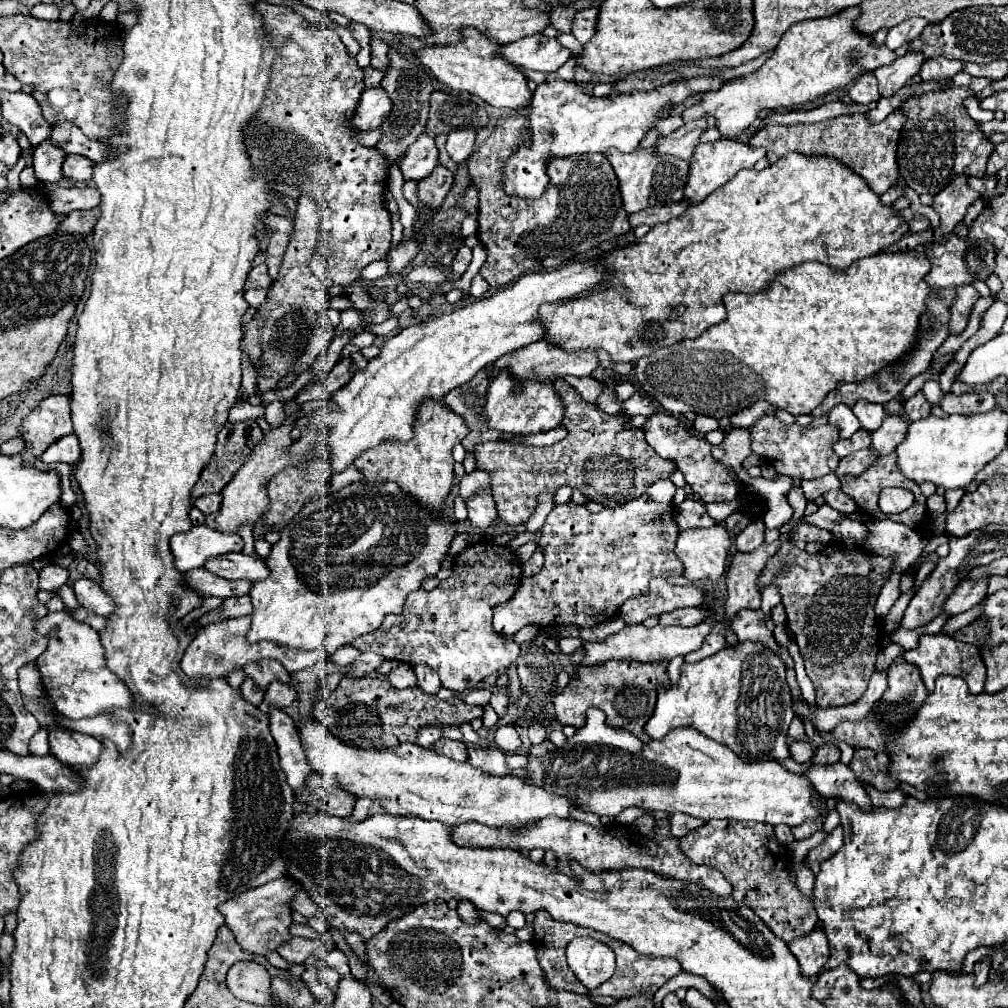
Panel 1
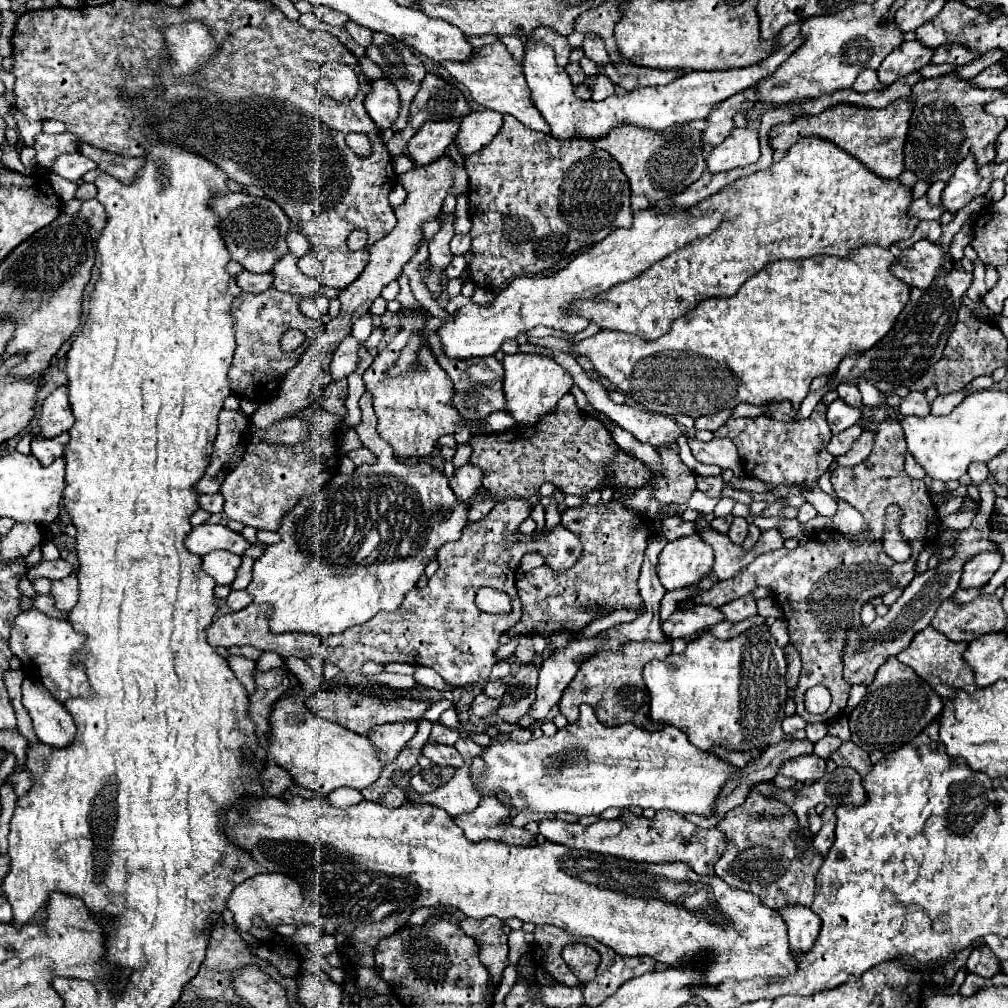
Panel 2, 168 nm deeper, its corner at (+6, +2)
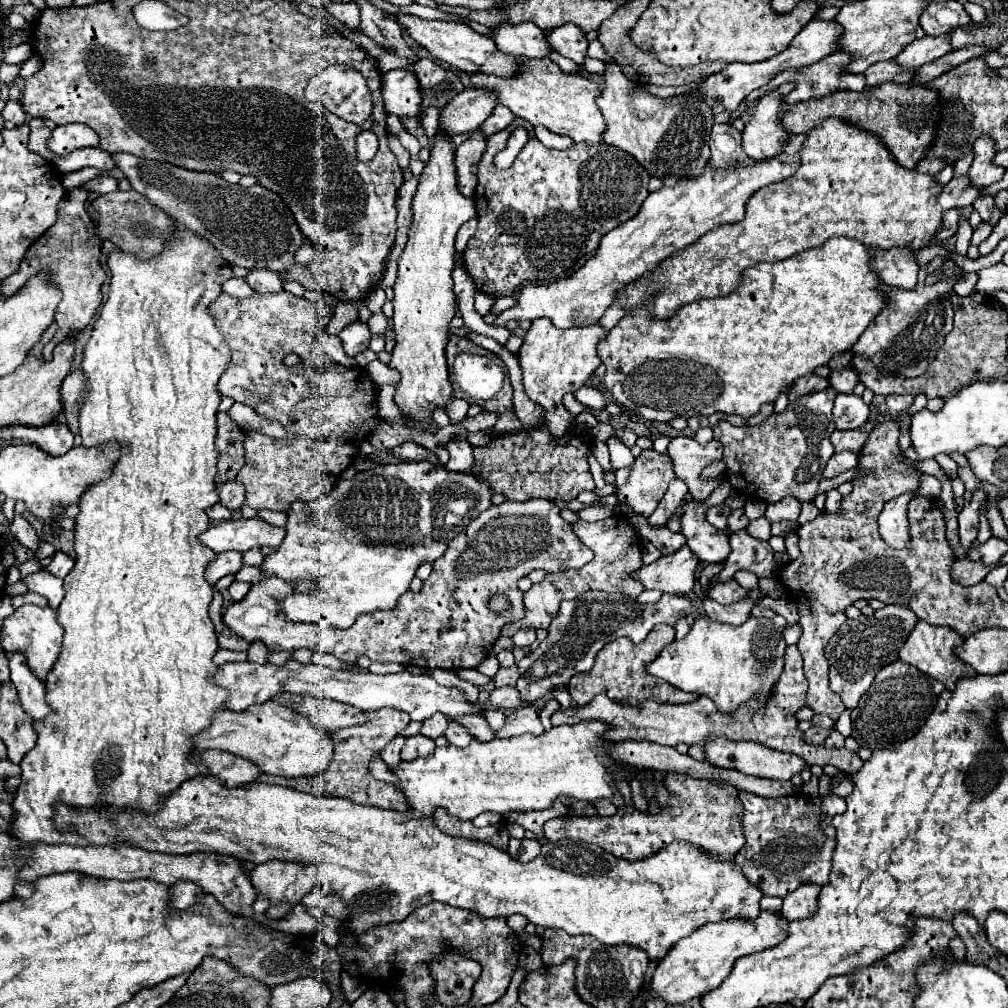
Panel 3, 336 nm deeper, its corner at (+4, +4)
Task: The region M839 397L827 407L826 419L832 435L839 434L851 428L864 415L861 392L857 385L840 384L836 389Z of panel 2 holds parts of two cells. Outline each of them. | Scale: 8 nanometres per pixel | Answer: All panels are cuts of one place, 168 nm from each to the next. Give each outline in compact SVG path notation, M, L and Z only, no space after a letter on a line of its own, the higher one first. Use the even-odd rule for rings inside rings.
M851 383L840 384L836 389L838 398L843 400L848 406L853 406L853 408L863 409L863 402L861 398L861 392L857 385Z
M837 398L828 405L826 419L832 435L836 435L854 426L863 415L863 409L848 406L843 400Z

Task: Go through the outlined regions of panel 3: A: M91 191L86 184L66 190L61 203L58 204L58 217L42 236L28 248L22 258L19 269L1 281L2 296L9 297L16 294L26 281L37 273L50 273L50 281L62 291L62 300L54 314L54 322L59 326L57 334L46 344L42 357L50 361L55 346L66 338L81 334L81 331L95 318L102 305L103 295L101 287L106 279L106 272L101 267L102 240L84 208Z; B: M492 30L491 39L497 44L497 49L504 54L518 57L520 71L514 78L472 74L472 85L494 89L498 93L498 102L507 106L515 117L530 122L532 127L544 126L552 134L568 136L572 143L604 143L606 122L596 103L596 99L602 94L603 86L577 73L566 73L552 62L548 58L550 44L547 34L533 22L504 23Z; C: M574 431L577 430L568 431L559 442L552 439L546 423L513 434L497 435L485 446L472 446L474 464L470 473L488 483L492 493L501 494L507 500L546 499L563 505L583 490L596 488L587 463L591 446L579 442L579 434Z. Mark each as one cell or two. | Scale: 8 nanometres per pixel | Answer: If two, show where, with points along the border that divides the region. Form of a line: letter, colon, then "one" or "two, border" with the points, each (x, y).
A: one
B: two, border (518, 57), (533, 57), (547, 57)
C: one

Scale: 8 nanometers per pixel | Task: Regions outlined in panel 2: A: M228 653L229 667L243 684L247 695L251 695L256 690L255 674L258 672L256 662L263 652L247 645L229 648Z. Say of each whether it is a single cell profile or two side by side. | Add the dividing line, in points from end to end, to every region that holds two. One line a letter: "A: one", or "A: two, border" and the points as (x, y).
A: two, border (229, 655), (243, 655), (255, 662)

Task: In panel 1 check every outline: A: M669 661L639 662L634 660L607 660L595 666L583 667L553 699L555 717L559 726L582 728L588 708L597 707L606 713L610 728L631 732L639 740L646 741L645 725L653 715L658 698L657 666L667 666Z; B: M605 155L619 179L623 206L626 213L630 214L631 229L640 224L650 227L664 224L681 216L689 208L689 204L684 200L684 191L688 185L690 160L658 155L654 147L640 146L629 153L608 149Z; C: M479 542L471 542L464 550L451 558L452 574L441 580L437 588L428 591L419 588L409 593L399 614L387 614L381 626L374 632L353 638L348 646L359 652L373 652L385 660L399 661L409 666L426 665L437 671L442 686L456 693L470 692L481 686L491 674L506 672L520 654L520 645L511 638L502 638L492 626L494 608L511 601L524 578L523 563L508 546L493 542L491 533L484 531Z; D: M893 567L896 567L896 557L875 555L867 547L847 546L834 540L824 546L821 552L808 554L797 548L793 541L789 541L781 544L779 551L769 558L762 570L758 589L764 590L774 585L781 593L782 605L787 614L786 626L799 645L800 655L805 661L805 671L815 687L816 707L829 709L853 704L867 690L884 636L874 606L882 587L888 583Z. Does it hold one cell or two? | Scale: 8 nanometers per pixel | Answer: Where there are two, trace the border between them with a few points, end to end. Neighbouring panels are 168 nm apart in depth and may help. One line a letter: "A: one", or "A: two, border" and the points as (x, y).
A: one
B: two, border (683, 199), (674, 203), (651, 205), (630, 214)
C: one
D: one

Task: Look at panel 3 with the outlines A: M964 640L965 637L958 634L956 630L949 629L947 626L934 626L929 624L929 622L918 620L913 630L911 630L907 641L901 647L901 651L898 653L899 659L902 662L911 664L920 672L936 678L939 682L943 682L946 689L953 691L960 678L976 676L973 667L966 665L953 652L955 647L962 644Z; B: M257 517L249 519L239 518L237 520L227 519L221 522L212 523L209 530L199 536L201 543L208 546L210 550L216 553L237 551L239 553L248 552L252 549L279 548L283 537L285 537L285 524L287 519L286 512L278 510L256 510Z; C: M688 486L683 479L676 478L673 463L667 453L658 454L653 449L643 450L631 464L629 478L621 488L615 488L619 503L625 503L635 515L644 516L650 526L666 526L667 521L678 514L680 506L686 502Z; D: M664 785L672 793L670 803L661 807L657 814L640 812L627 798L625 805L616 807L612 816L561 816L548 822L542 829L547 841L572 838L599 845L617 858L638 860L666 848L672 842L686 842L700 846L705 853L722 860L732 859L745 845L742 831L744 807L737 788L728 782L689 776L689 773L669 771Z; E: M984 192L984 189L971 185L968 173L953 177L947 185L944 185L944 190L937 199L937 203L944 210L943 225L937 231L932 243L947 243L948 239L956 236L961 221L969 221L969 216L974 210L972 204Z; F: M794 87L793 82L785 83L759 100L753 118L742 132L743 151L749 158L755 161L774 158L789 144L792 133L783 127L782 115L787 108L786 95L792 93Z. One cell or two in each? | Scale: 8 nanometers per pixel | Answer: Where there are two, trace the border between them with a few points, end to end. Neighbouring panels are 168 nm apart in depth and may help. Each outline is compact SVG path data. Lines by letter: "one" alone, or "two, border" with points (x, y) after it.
A: one
B: two, border (257, 517), (264, 519), (268, 523), (283, 527)
C: two, border (675, 476), (669, 482), (661, 500), (646, 517)
D: one
E: two, border (972, 205), (954, 207), (944, 211)
F: one

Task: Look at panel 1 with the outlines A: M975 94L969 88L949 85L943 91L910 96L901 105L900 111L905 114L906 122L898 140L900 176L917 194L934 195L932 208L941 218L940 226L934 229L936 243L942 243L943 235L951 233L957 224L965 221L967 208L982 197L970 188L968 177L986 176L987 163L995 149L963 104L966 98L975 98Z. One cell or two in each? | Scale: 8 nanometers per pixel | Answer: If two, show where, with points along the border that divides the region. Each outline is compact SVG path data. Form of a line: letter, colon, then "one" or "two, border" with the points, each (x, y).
A: two, border (968, 176), (963, 173), (958, 174), (934, 195)

